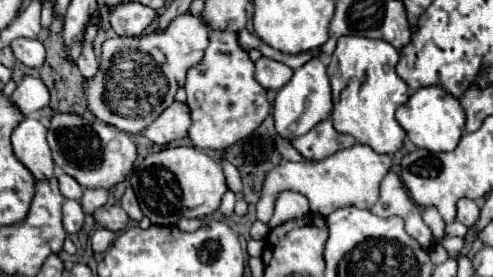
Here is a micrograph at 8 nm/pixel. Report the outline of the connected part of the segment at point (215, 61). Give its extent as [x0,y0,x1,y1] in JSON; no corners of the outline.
[187,34,269,150]

